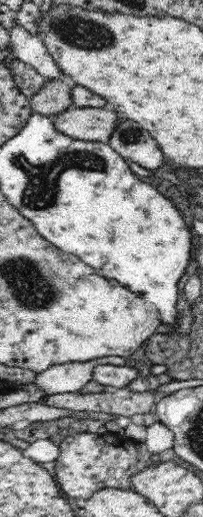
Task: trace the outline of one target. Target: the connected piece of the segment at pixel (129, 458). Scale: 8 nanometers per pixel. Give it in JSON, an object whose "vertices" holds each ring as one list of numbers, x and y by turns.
{"vertices":[[101,431,78,433,62,439,55,460,55,477,60,490,70,498,87,500,98,490,132,488,131,476,138,473,138,443,126,436]]}

